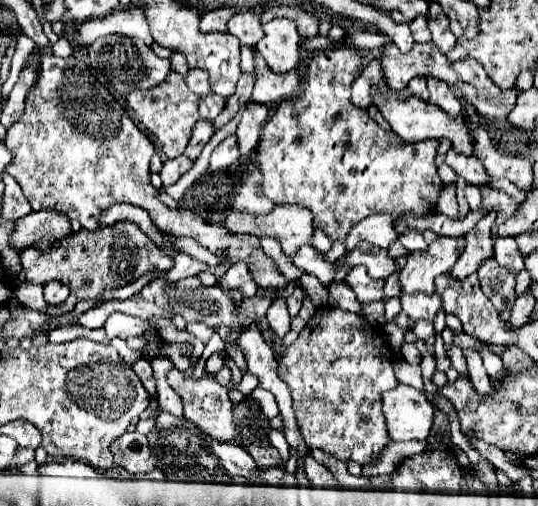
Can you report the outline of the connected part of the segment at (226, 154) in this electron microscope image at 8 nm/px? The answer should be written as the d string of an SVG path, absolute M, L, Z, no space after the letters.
M229 135L225 141L221 141L215 151L211 153L211 169L213 171L223 171L229 165L233 165L239 159L239 147L237 147L237 137Z

